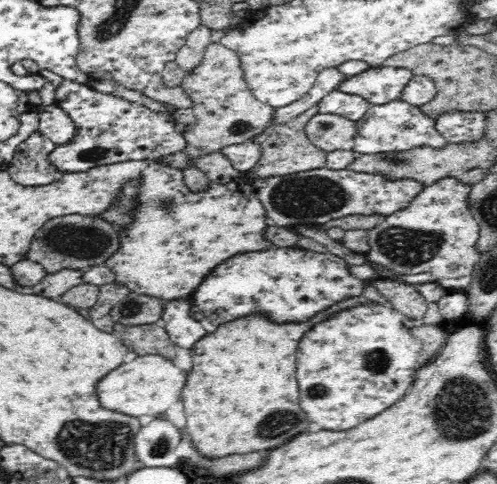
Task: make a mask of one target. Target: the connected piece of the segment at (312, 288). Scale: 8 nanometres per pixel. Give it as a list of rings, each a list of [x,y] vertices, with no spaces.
[[[278,246],[254,252],[242,252],[236,256],[230,256],[214,268],[208,276],[192,292],[191,300],[204,313],[206,319],[220,326],[228,322],[230,318],[238,318],[244,315],[257,315],[262,313],[274,323],[300,320],[304,322],[315,316],[317,312],[324,310],[348,297],[360,296],[367,281],[354,277],[349,271],[349,264],[334,254],[314,252],[300,248],[280,248]]]

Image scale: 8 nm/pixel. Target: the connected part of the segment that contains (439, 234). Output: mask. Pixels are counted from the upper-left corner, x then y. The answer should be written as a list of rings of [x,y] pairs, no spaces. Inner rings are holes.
[[[442,178],[430,186],[424,186],[422,192],[416,195],[406,208],[385,216],[380,224],[368,230],[369,250],[365,253],[367,260],[395,273],[430,272],[432,282],[438,283],[442,288],[450,292],[465,292],[470,286],[473,268],[481,257],[476,247],[480,236],[480,225],[469,209],[470,191],[470,184],[462,184],[455,178]]]

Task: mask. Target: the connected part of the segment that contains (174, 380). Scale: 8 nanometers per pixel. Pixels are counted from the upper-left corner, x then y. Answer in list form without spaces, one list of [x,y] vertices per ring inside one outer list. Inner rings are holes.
[[[139,355],[130,364],[122,364],[119,368],[106,374],[96,388],[96,396],[100,404],[108,410],[116,410],[128,416],[141,418],[144,415],[154,418],[166,412],[183,390],[188,374],[173,364],[172,360],[160,355]]]

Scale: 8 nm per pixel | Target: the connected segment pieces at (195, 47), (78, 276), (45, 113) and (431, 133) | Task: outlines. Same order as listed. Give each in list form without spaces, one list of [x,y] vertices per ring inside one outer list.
[[[204,24],[188,34],[184,46],[178,50],[175,62],[184,73],[192,72],[198,64],[202,64],[205,48],[212,43],[212,30]]]
[[[62,269],[44,276],[38,284],[34,285],[32,292],[57,300],[71,288],[84,283],[82,269]]]
[[[57,104],[41,105],[38,110],[40,115],[39,130],[55,145],[68,144],[74,138],[74,134],[78,132],[74,121]]]
[[[403,100],[388,104],[371,105],[366,114],[358,121],[352,150],[361,154],[378,154],[381,152],[407,151],[419,146],[442,148],[447,140],[434,126],[436,121],[421,111],[421,107],[412,106]]]

